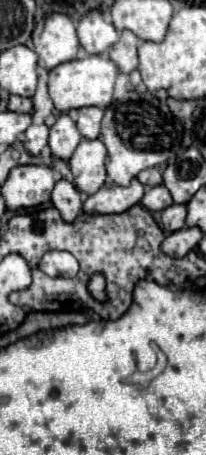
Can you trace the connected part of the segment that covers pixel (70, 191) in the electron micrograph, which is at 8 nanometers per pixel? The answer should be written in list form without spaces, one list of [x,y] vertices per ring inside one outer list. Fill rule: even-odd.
[[[58,180],[52,190],[52,204],[60,212],[64,222],[74,222],[82,214],[80,192],[68,180]]]

